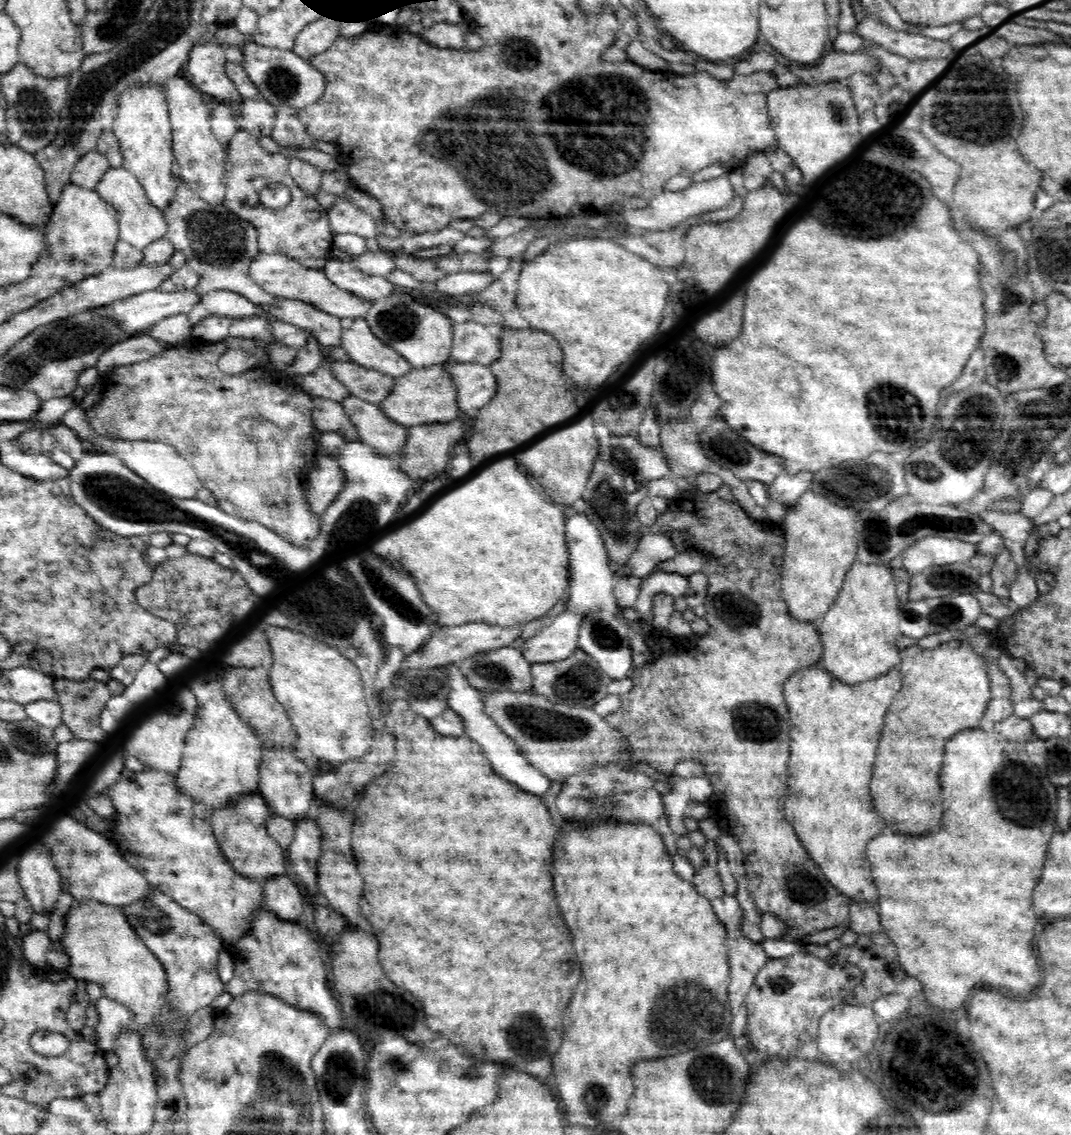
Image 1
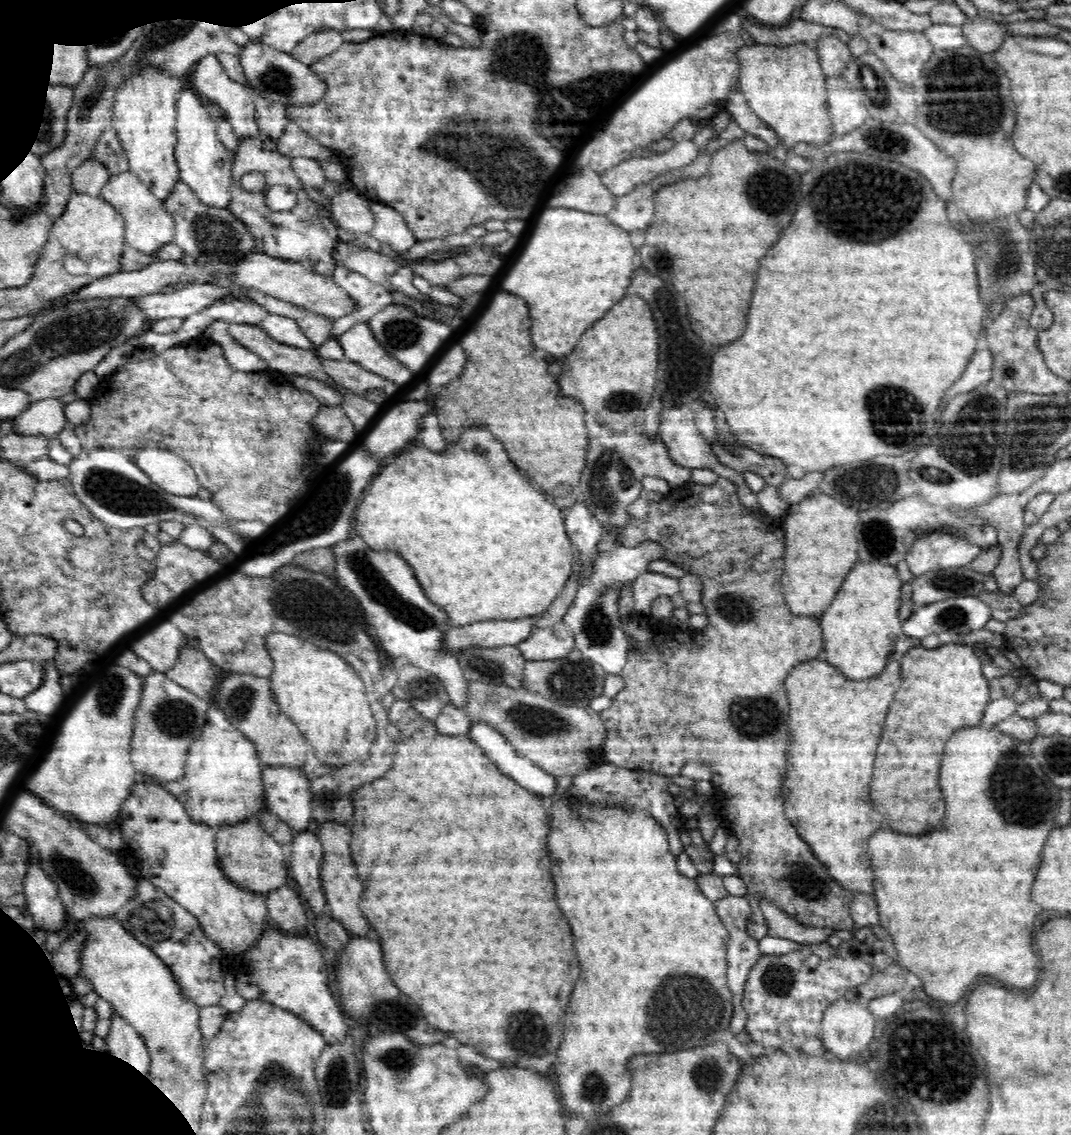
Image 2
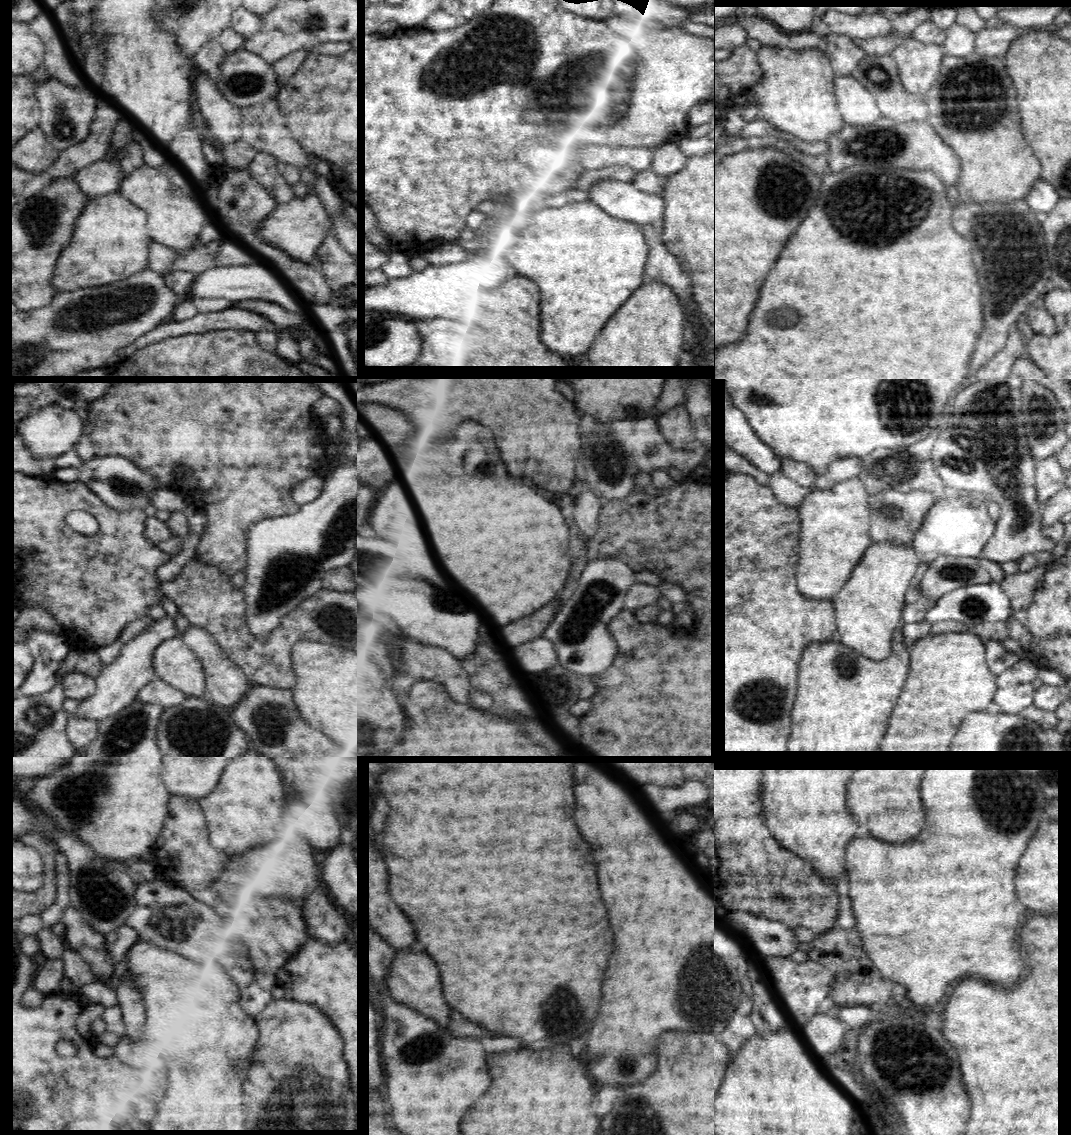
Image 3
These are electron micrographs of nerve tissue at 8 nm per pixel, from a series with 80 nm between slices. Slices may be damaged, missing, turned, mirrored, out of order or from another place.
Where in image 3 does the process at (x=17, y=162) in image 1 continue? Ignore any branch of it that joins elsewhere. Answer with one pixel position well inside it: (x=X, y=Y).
(x=34, y=152)

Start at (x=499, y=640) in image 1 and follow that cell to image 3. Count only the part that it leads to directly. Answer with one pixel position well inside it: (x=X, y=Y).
(x=527, y=630)

